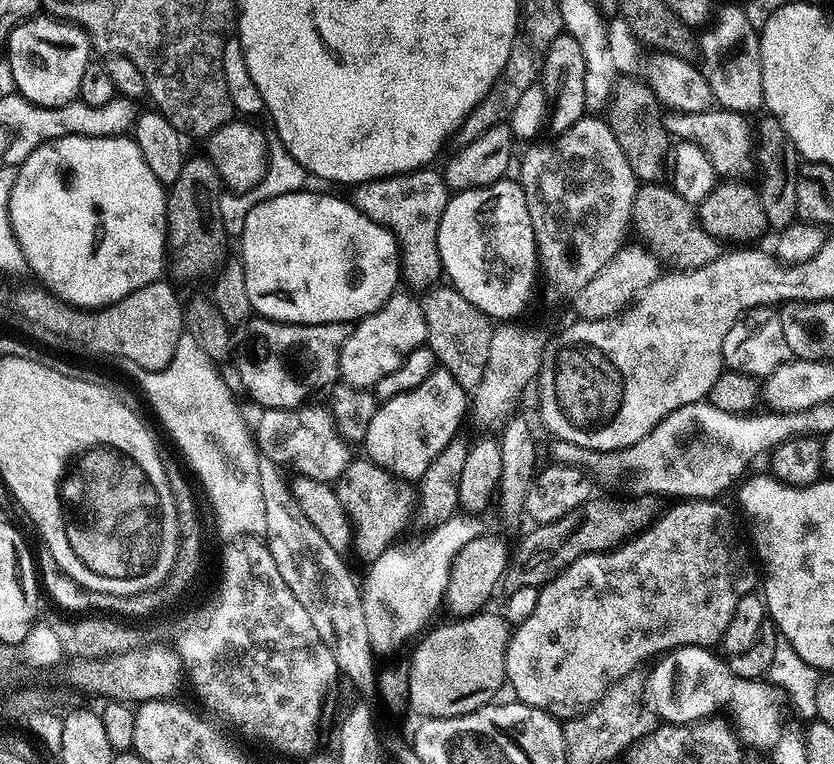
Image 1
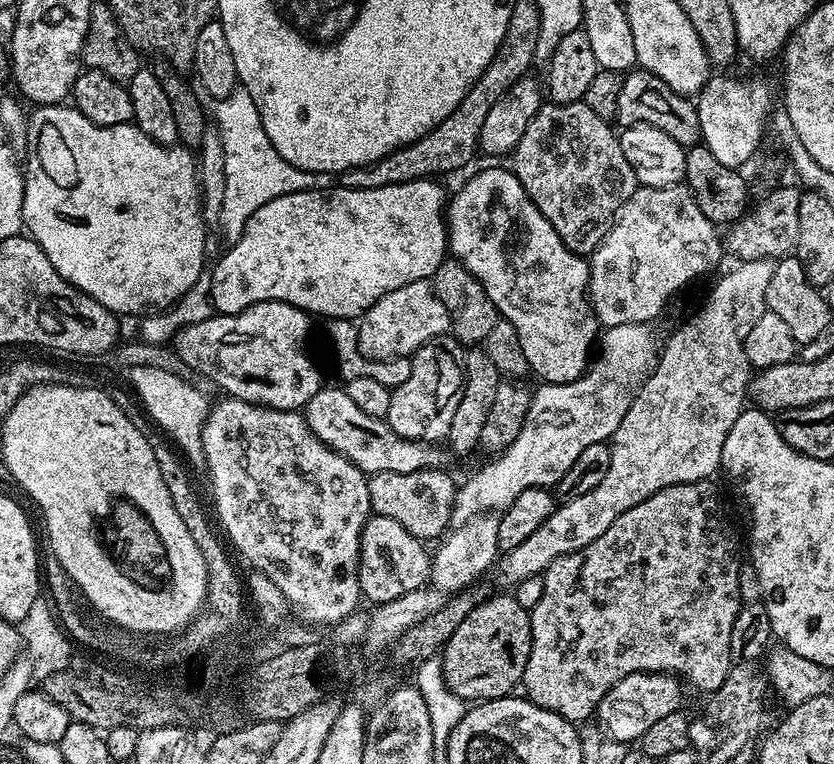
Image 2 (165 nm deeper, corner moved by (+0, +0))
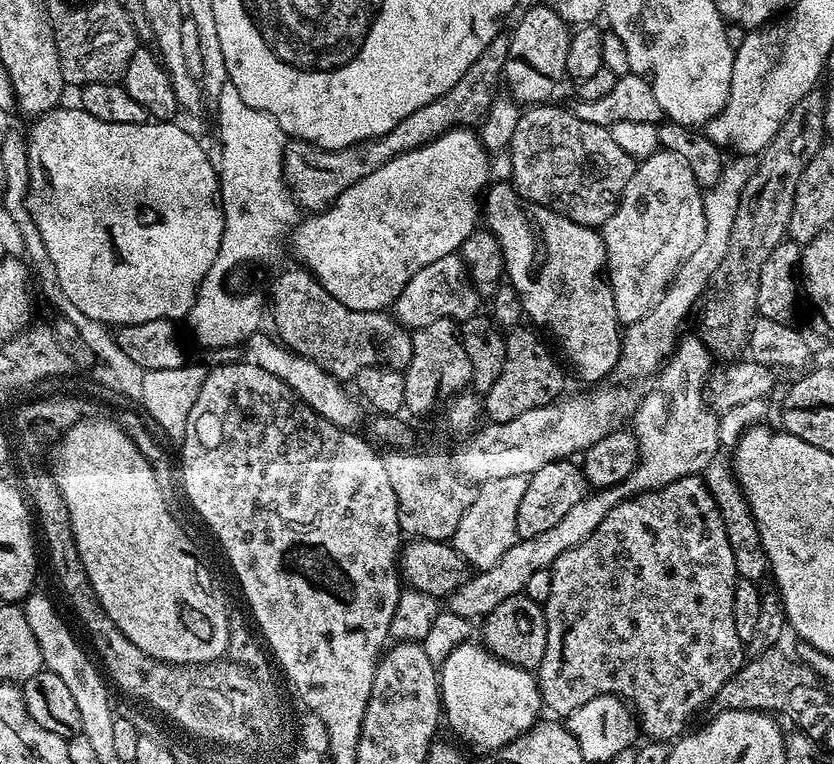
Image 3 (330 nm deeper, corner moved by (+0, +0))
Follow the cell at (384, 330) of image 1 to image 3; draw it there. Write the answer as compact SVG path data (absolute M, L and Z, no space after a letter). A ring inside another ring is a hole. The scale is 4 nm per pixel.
M459 254L443 256L438 262L430 262L410 278L410 282L398 294L394 305L394 319L397 324L408 330L425 328L430 322L447 320L449 318L463 322L477 315L476 308L482 304L482 298L468 277L468 268Z

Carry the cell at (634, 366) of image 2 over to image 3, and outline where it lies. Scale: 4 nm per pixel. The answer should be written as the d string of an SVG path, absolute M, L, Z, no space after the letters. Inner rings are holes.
M732 159L725 163L722 178L718 178L716 185L703 193L706 234L702 238L702 246L698 246L698 250L694 250L694 254L690 254L690 258L686 258L686 262L680 267L672 283L660 295L658 303L638 322L627 325L623 329L619 359L614 367L615 375L618 374L624 379L621 381L632 382L628 380L640 380L643 376L648 375L651 377L665 363L666 357L672 350L674 341L678 336L676 327L687 316L689 319L693 315L700 296L706 290L714 270L718 270L718 266L722 262L722 257L726 254L726 246L730 246L730 226L734 226L734 214L738 210L738 198L742 194L754 167L751 159Z

